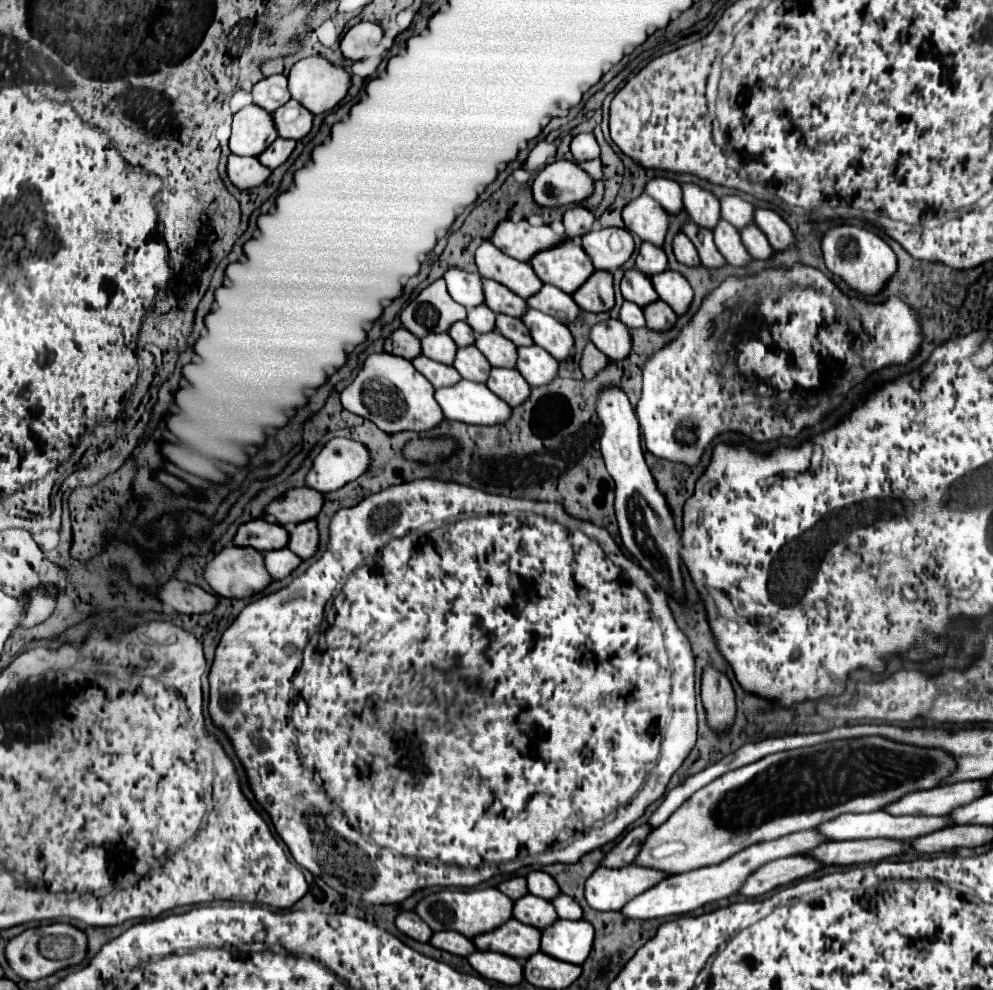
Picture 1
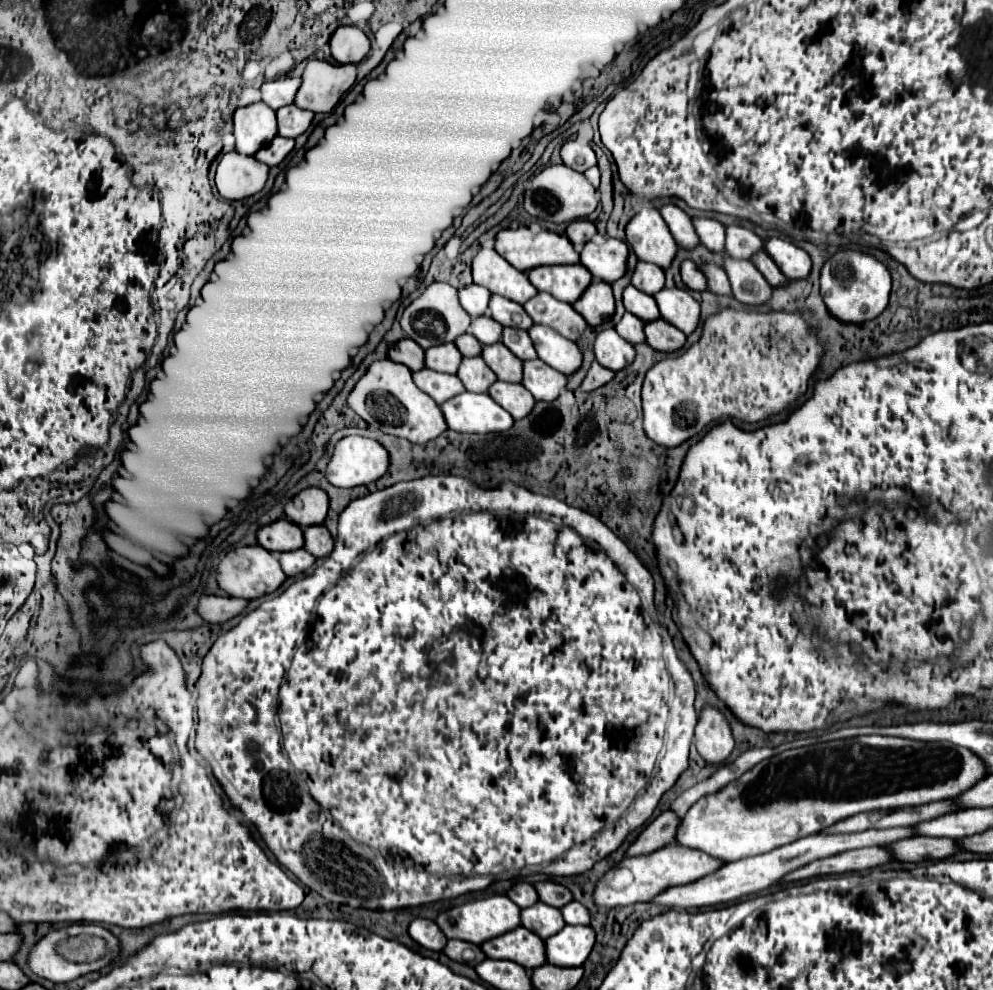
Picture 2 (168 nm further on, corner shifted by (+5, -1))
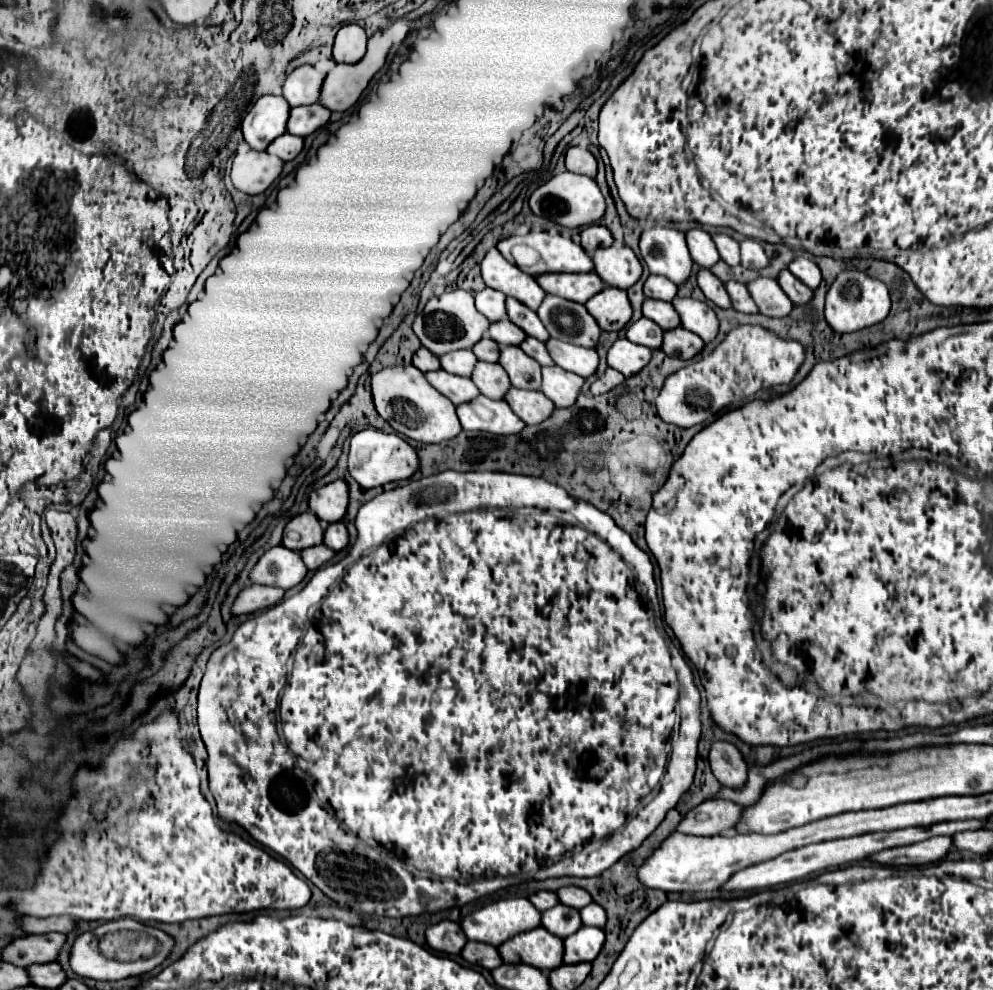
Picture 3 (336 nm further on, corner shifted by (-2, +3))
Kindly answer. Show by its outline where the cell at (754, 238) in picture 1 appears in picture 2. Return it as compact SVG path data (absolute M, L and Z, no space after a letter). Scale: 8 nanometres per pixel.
M759 251L751 261L753 261L755 267L763 273L763 277L769 281L771 287L773 287L773 285L785 285L785 279L787 279L787 277L779 271L779 267L771 261L771 257L769 257L765 251Z

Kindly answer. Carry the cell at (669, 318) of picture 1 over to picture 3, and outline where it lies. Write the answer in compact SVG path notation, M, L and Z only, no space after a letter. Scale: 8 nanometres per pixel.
M676 327L676 329L668 329L664 331L664 341L662 341L662 351L668 357L680 357L680 359L692 359L698 351L702 351L704 341L684 329L684 327Z

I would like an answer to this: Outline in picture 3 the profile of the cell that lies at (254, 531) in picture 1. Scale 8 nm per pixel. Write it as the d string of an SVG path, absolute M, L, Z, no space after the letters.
M308 511L308 513L296 515L292 521L286 523L284 535L282 535L282 545L292 551L300 551L306 547L320 545L322 537L324 537L324 529L322 529L318 517L314 517L314 513Z

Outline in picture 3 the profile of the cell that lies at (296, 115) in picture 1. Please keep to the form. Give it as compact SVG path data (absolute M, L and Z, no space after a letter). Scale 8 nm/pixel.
M318 103L292 107L288 117L288 133L306 137L316 129L320 129L322 125L326 125L328 119L330 119L330 111Z

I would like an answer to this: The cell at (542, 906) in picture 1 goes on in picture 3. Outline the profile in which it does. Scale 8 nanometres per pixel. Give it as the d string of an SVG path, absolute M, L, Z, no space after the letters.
M558 903L556 907L542 911L542 927L546 931L550 931L552 935L564 939L564 937L576 933L582 927L580 913L572 907L566 907L566 905Z

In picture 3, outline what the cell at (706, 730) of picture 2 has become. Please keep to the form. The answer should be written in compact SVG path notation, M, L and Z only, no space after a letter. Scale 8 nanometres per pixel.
M714 741L708 761L720 785L740 785L740 781L744 781L744 773L748 771L742 753L730 741Z

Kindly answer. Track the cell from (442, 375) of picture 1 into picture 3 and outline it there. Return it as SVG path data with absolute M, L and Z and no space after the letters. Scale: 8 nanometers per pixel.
M428 371L424 373L428 383L438 389L442 395L446 395L454 405L472 401L476 395L480 395L478 387L472 383L470 377L460 377L460 375L450 375L448 371Z

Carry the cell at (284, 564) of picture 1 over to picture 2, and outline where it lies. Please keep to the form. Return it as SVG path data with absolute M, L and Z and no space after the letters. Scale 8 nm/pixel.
M297 549L297 551L279 553L279 561L281 561L281 567L283 567L285 575L295 577L299 573L305 573L317 559L311 553L307 553L305 549Z

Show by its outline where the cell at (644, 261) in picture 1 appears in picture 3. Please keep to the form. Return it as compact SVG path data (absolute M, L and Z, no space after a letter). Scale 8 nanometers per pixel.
M650 275L644 283L644 295L650 299L662 299L662 301L672 301L672 297L676 297L678 287L668 281L668 277L662 275Z

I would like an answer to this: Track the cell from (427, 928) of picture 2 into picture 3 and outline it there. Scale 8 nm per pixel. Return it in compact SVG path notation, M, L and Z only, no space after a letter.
M440 921L426 929L426 941L432 949L448 955L456 955L462 951L464 943L468 941L464 933L460 933L460 925L454 921Z

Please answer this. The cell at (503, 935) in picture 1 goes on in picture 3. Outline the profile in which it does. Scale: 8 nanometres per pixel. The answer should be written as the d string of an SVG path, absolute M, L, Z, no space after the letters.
M536 927L504 941L498 953L504 963L528 963L542 971L550 971L562 965L564 943L544 927Z

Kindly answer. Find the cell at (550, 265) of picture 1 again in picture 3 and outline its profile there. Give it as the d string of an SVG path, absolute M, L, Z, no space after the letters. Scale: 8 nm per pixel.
M596 271L590 273L544 273L536 277L538 285L546 293L556 293L558 297L586 303L590 297L594 297L604 285L600 277L596 277Z

